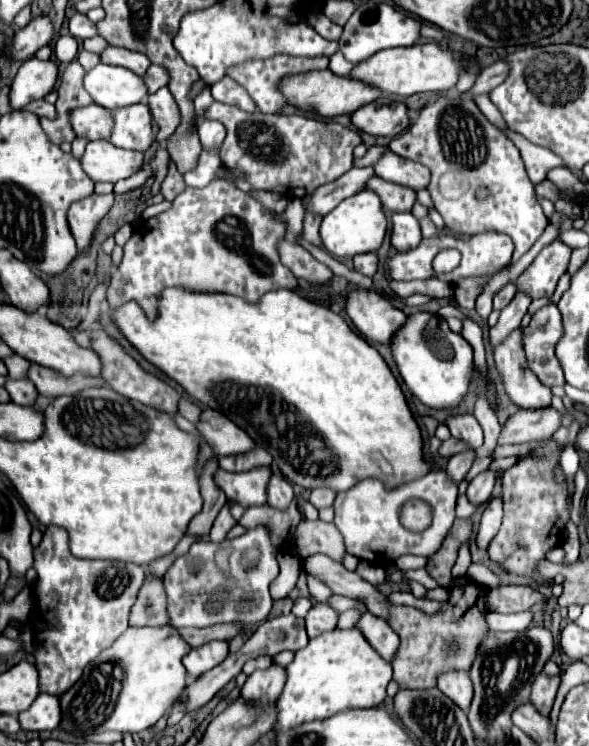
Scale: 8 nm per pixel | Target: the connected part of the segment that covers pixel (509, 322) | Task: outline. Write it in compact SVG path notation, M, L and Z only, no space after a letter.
M520 290L516 292L512 302L504 308L504 312L500 312L498 324L494 328L490 328L490 342L492 342L492 346L500 344L500 340L504 340L504 336L508 336L508 332L512 332L514 328L520 326L520 320L526 314L530 302L532 302L532 298L526 292L520 292Z

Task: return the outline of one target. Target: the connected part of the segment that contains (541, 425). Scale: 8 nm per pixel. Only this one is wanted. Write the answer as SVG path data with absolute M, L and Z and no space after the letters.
M548 406L540 410L520 408L500 432L500 444L524 444L530 440L546 440L562 426L562 414Z

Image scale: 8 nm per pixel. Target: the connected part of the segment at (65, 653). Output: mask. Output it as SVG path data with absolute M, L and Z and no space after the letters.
M48 526L40 546L34 550L34 570L38 572L32 584L34 610L30 614L30 626L34 628L34 662L40 672L40 690L62 696L82 676L82 670L102 650L110 648L116 638L128 628L128 612L136 600L136 592L146 574L142 566L112 560L80 560L70 554L68 532L58 526Z

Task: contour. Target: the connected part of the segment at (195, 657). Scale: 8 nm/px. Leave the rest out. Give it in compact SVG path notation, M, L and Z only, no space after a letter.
M208 642L200 648L192 648L190 654L184 656L184 666L192 678L212 670L228 656L228 642Z

